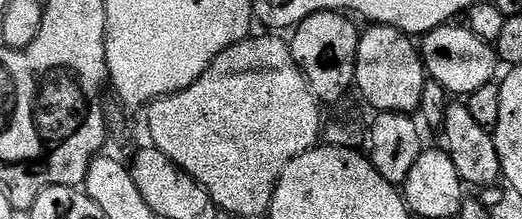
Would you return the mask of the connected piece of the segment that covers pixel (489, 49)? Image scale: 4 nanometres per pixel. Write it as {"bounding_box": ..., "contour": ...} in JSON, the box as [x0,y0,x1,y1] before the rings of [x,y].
{"bounding_box":[419,26,499,98],"contour":[[[442,26],[433,32],[424,33],[419,51],[425,62],[428,79],[439,82],[439,85],[454,97],[467,98],[475,90],[479,90],[479,86],[494,83],[496,76],[493,75],[496,74],[497,68],[499,69],[499,61],[494,45],[483,42],[483,38],[475,38],[469,28],[453,27]]]}

